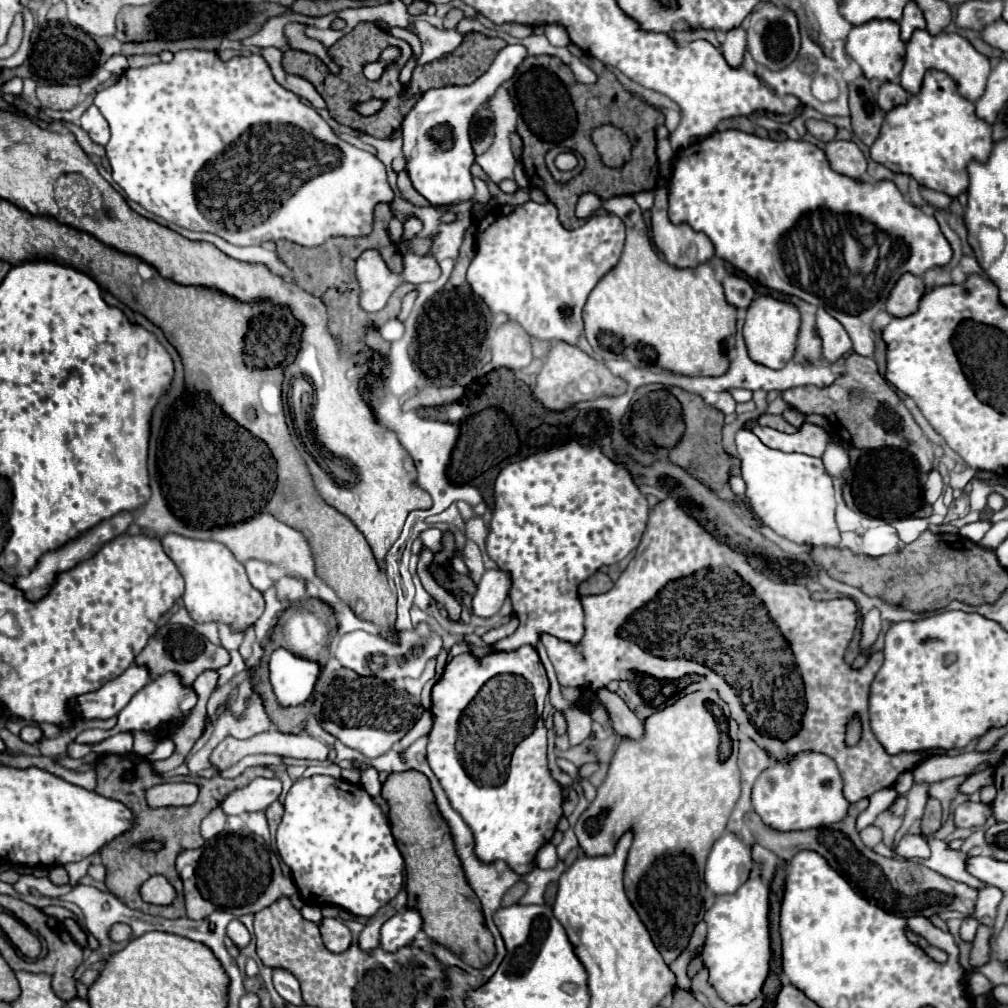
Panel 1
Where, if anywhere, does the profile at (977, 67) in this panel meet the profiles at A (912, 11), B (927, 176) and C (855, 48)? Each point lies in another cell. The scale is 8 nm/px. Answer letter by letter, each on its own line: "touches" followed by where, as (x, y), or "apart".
A: touches (913, 33)
B: touches (951, 78)
C: touches (903, 61)

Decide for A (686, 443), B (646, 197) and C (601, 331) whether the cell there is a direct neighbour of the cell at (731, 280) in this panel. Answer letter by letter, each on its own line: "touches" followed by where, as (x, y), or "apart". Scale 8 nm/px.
A: apart
B: apart
C: touches (726, 298)

